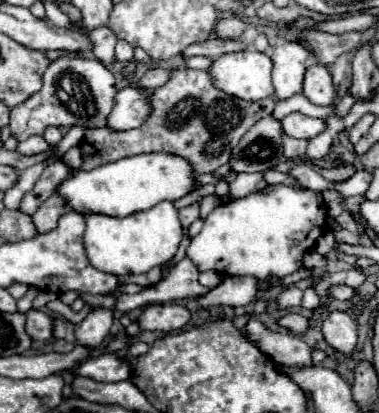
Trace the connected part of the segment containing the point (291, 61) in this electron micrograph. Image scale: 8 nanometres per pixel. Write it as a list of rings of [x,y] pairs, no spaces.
[[[282,42],[274,48],[270,56],[272,68],[272,84],[274,84],[274,98],[286,100],[294,94],[302,92],[302,80],[306,72],[308,50],[298,42]]]

